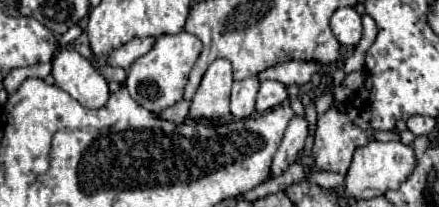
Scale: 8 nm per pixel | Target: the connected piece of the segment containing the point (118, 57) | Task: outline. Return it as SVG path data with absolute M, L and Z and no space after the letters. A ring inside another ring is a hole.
M134 38L134 40L126 42L124 46L112 50L112 52L108 54L108 64L110 64L110 66L120 66L120 68L128 70L130 64L132 64L138 56L146 54L146 52L152 48L152 44L154 44L154 38Z

